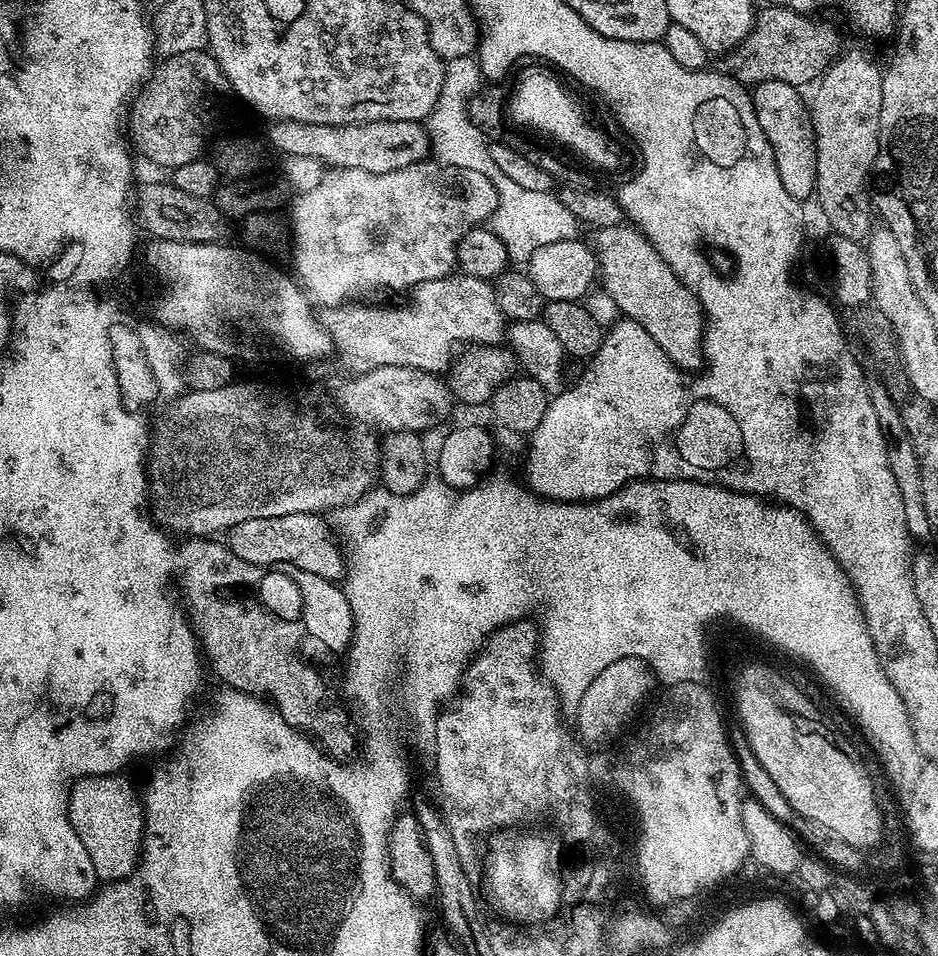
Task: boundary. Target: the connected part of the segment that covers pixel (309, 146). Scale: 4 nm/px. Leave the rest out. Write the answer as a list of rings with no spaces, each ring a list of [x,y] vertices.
[[[277,120],[269,123],[267,127],[268,140],[280,151],[280,154],[284,156],[303,154],[306,158],[318,158],[329,169],[353,168],[354,170],[366,170],[366,174],[388,174],[390,170],[402,170],[419,165],[420,159],[424,155],[427,157],[430,152],[425,129],[414,120],[379,120],[346,126],[314,126],[304,122]]]

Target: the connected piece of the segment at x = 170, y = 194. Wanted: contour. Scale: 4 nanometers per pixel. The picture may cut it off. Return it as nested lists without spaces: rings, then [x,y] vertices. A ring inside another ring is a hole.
[[[171,182],[144,184],[138,188],[134,192],[134,220],[141,229],[144,227],[149,232],[149,237],[170,242],[199,244],[215,244],[223,237],[220,235],[224,232],[226,217],[211,199],[194,198],[191,194],[178,190],[178,186]]]

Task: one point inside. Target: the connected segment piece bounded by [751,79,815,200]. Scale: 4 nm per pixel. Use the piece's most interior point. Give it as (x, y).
(781, 113)

